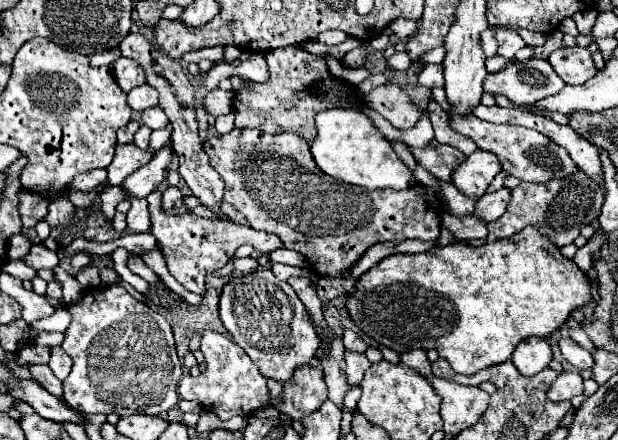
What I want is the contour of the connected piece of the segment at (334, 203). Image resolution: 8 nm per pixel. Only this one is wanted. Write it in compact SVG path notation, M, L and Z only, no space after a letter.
M233 129L227 135L215 135L203 143L211 165L225 181L225 201L231 203L239 213L245 215L249 225L259 231L269 231L281 237L287 249L299 251L315 275L329 279L343 279L349 269L361 259L361 255L375 243L381 241L403 241L423 239L435 241L441 233L443 203L435 189L415 183L409 189L357 189L357 185L345 185L325 177L309 153L309 143L297 133L269 135L257 129Z

